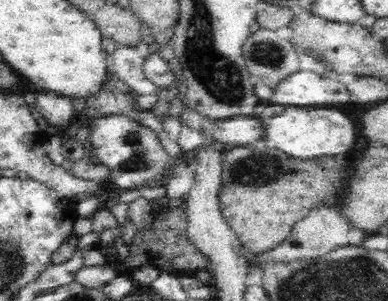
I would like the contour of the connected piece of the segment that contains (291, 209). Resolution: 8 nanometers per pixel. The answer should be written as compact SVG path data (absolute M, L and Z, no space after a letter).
M265 139L257 141L255 145L227 148L224 159L222 182L218 191L220 212L232 231L236 233L242 246L255 254L276 248L287 239L295 222L307 215L311 205L335 203L345 183L343 171L347 169L345 161L343 159L339 161L337 157L321 157L309 161L287 157L285 153L279 153L279 150L269 147Z

